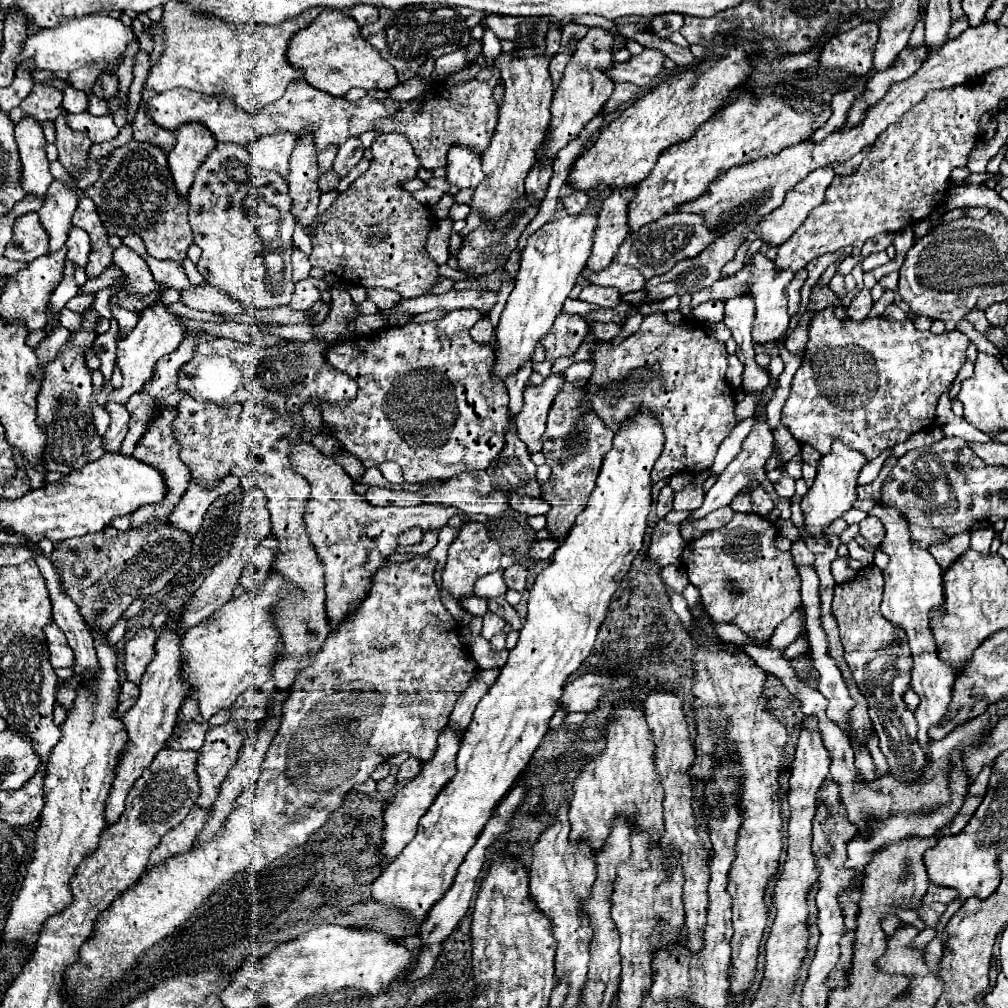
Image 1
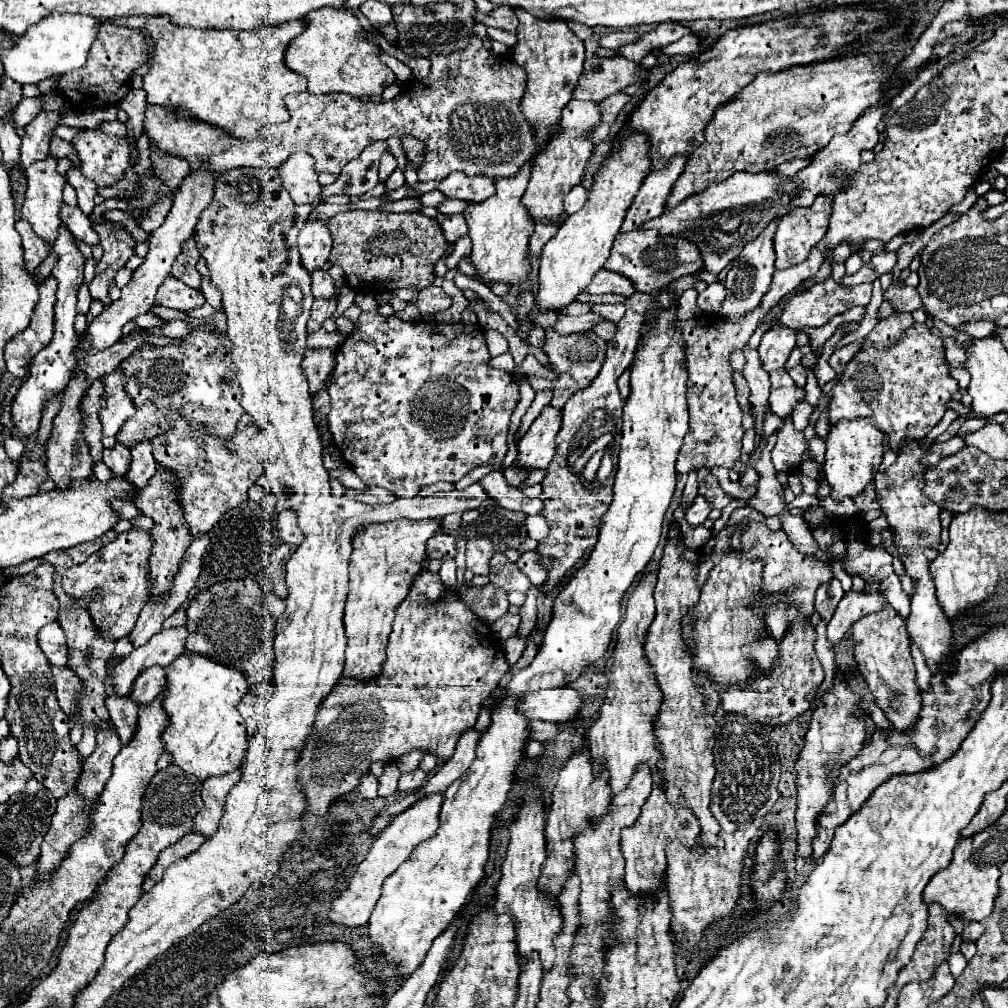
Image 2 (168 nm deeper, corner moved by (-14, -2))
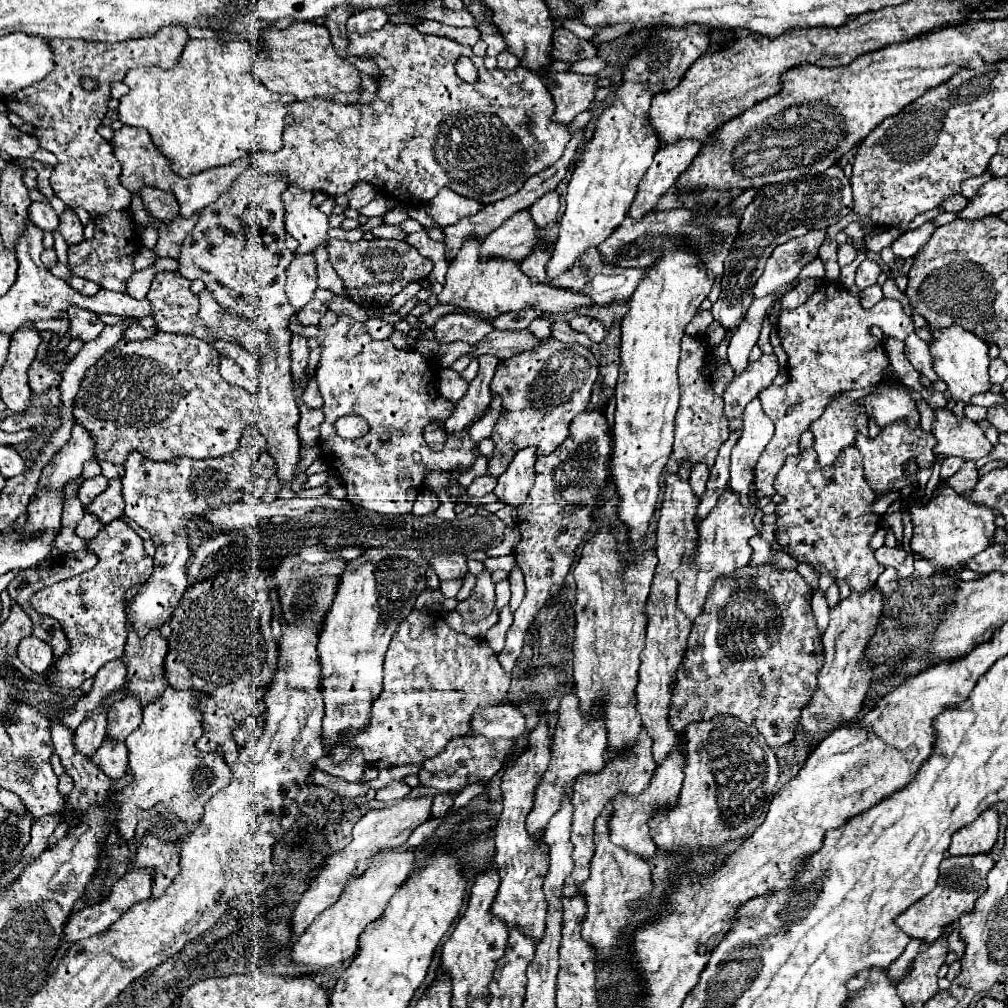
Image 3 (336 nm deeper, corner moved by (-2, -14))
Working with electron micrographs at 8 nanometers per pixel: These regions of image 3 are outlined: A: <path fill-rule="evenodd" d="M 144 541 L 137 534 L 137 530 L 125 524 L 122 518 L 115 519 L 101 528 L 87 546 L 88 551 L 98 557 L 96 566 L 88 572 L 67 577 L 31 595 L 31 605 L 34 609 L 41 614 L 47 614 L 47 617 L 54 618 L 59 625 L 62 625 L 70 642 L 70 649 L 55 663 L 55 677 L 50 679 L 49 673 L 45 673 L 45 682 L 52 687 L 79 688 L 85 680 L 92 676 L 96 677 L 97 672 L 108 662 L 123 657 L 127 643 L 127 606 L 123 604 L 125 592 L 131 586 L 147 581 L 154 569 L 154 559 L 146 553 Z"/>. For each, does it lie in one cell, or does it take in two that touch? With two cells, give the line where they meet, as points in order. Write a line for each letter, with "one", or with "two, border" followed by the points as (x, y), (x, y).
A: one

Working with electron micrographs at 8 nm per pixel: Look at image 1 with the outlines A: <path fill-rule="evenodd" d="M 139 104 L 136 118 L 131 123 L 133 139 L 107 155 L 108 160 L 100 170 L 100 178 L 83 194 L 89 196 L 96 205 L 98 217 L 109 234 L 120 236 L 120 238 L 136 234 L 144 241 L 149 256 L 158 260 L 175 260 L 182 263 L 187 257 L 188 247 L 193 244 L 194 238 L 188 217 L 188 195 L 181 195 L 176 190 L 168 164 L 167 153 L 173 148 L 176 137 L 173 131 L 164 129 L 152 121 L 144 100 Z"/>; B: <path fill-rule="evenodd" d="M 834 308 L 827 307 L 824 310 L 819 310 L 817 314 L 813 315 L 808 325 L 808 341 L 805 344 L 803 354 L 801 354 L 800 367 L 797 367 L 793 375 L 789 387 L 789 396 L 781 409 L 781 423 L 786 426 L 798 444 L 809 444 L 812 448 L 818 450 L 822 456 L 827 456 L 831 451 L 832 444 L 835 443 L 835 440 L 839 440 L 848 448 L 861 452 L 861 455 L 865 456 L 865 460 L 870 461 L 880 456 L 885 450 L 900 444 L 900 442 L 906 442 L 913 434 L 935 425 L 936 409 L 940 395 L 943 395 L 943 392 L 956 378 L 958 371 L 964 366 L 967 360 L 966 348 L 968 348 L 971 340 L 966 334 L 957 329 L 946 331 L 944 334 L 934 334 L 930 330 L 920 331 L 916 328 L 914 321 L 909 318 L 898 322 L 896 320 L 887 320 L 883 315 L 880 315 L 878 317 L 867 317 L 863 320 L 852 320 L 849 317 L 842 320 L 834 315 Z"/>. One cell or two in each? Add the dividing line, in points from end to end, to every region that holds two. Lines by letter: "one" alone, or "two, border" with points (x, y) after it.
A: two, border (133, 139), (159, 144), (167, 152)
B: one

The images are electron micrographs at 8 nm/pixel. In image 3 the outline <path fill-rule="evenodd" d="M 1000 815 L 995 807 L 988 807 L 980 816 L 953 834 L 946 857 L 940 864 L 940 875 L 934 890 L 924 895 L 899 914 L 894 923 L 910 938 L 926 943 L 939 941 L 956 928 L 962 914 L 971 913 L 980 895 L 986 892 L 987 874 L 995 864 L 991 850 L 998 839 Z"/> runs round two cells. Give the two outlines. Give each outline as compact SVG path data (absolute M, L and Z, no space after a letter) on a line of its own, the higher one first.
M988 807L980 816L953 834L947 853L967 856L991 852L998 839L1000 815L995 807Z
M992 852L967 856L946 855L940 864L940 875L934 890L924 895L899 914L894 923L910 938L920 939L926 943L939 941L956 928L962 914L971 913L980 895L986 892L987 874L993 868L995 860Z

